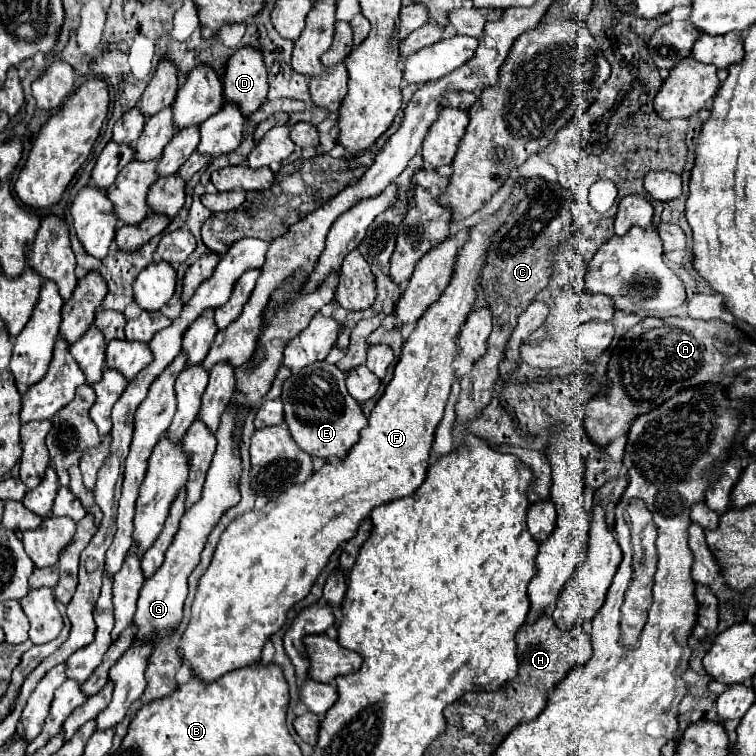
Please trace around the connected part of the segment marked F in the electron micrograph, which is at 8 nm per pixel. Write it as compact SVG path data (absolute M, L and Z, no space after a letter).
M514 182L510 190L510 198L504 202L502 210L494 214L486 224L476 224L470 228L470 240L464 244L464 248L458 254L450 286L444 290L440 300L434 302L430 310L426 310L424 316L418 320L416 330L410 334L410 338L406 340L402 348L400 360L394 368L394 378L386 386L382 398L376 402L368 418L368 426L360 432L360 440L350 448L346 458L326 462L304 484L290 486L278 498L270 500L262 510L252 510L248 514L242 514L220 536L212 564L208 566L206 574L200 578L196 598L192 604L192 618L180 644L180 654L184 656L184 660L192 664L194 674L200 676L204 682L212 682L224 676L226 672L254 664L260 658L264 642L286 624L288 610L296 602L308 596L314 580L318 578L322 568L328 564L328 558L332 556L332 552L342 542L350 540L356 534L358 524L376 506L396 498L410 496L424 482L434 432L444 416L444 406L450 396L452 384L456 380L452 370L452 360L456 356L454 338L458 336L476 300L474 282L480 274L480 264L486 254L486 246L488 246L486 238L488 234L494 234L502 226L502 222L510 218L514 204L522 200L524 196L526 194L520 188L520 182Z

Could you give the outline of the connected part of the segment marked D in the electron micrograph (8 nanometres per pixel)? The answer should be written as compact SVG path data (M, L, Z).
M242 48L226 64L222 78L224 100L240 106L244 118L258 110L268 94L268 80L258 50Z

